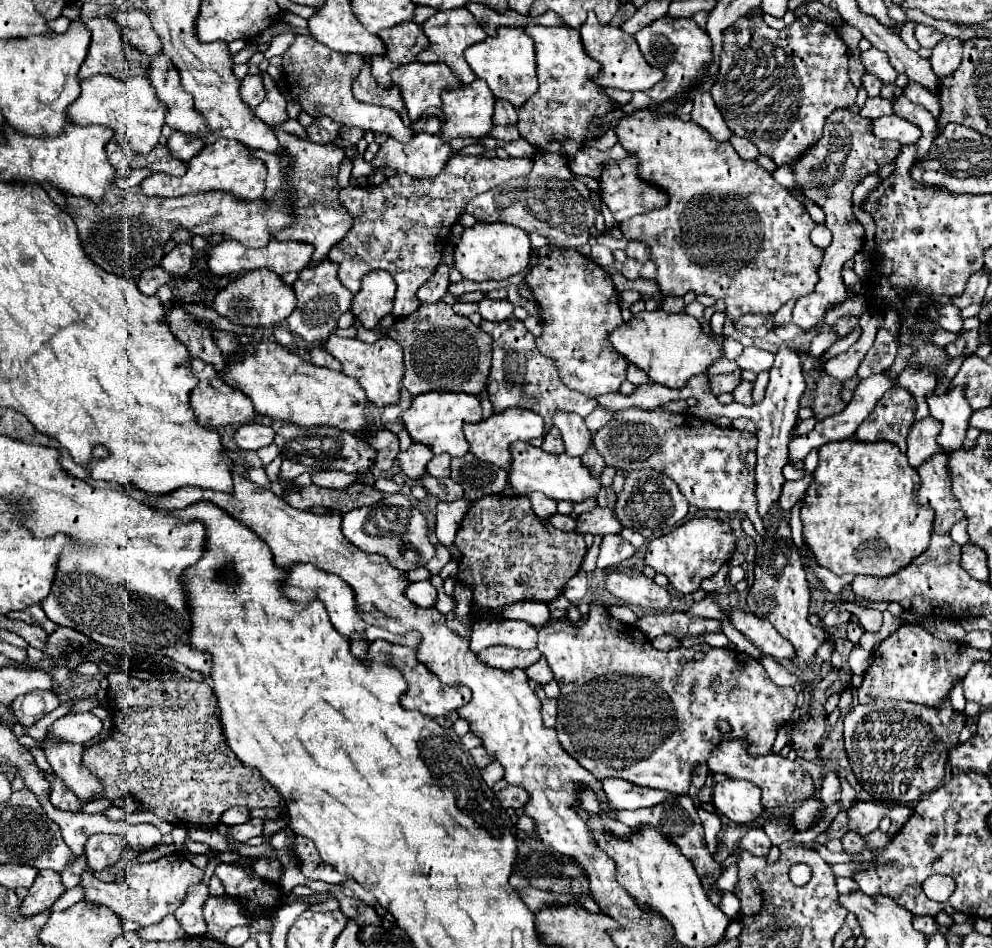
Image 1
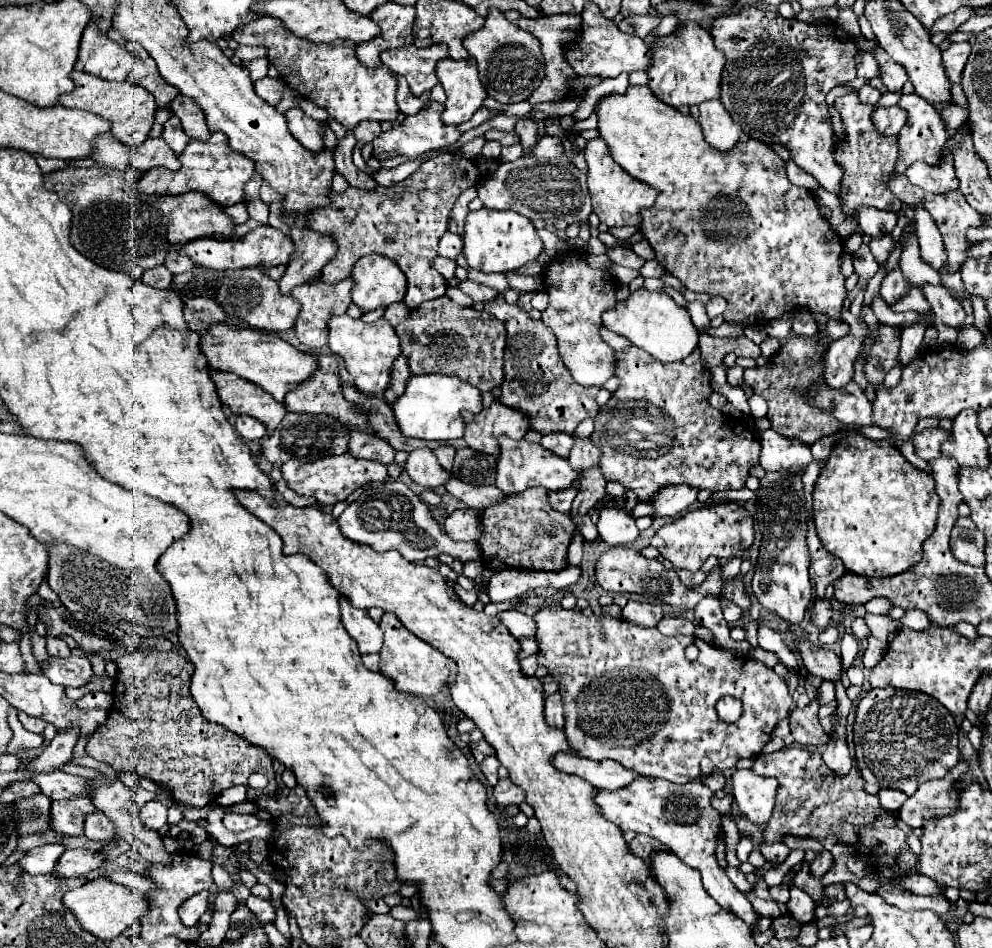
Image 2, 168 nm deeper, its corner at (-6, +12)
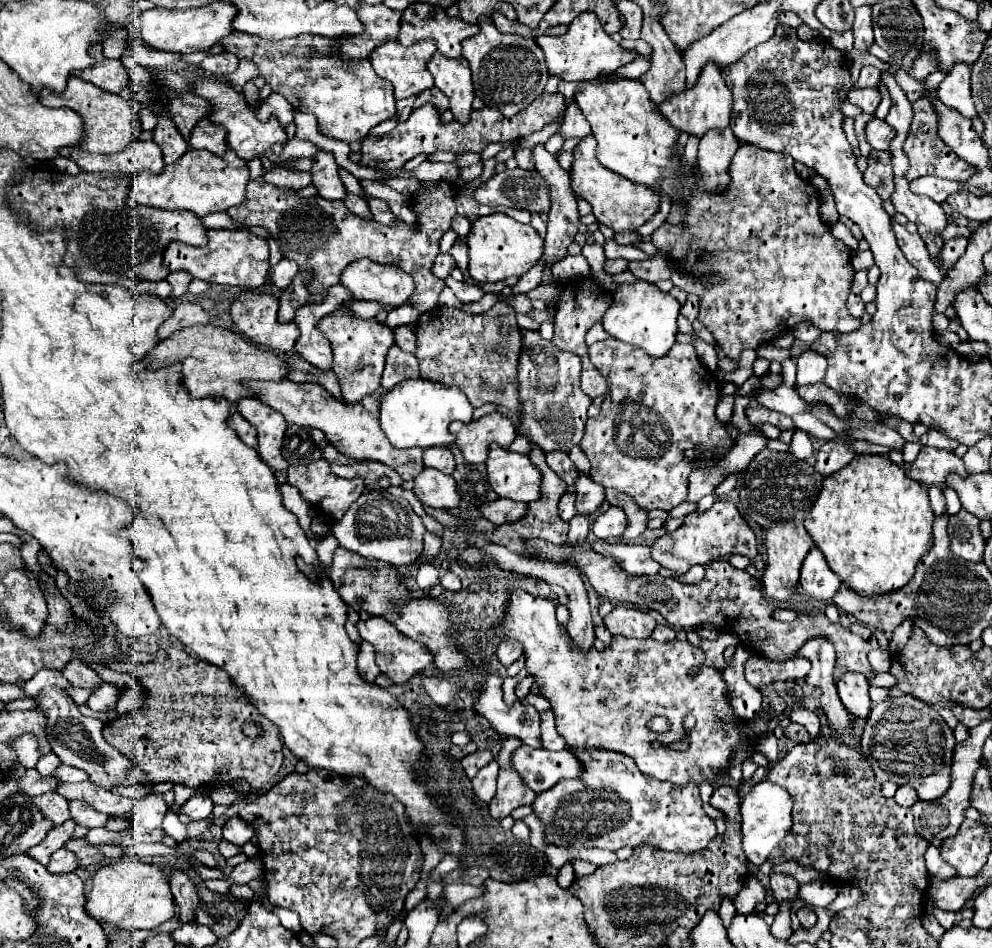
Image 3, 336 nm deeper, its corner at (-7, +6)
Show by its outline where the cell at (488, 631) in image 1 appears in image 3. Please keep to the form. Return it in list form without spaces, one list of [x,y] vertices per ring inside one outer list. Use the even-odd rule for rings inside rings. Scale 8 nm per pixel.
[[[503,641],[497,645],[497,659],[503,667],[509,667],[513,661],[517,661],[521,657],[521,645],[517,641]]]

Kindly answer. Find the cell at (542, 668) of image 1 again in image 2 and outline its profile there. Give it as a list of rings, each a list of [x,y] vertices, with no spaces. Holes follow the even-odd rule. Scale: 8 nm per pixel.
[[[530,655],[530,657],[522,659],[522,673],[544,677],[544,675],[548,675],[548,669],[542,667],[542,665],[538,665],[538,655]]]

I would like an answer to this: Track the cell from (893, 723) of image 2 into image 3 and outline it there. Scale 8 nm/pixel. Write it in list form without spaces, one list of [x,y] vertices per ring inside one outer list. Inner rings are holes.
[[[903,695],[903,697],[891,697],[889,701],[883,701],[881,705],[875,705],[871,709],[871,715],[865,723],[865,731],[861,737],[861,753],[865,755],[865,759],[869,761],[869,765],[873,767],[877,779],[881,783],[885,781],[893,781],[897,785],[911,785],[921,801],[933,801],[939,799],[949,783],[949,775],[951,775],[951,759],[953,759],[953,731],[951,727],[943,721],[943,717],[939,715],[937,707],[927,705],[911,695]]]

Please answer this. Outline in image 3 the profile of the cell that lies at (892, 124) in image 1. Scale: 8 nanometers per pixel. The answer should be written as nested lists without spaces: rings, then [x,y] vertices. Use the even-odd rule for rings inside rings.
[[[871,119],[867,125],[865,125],[865,135],[867,135],[867,141],[873,149],[879,149],[879,151],[885,151],[889,147],[889,141],[893,139],[895,131],[891,131],[891,127],[881,121],[881,119]]]

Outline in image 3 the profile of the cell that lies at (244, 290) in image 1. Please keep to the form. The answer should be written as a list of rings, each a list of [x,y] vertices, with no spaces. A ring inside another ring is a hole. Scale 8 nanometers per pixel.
[[[243,289],[239,293],[239,299],[231,305],[231,317],[239,333],[243,333],[251,343],[263,345],[275,353],[289,353],[299,339],[299,329],[295,323],[279,323],[277,321],[277,299],[269,293],[253,293],[249,289]]]

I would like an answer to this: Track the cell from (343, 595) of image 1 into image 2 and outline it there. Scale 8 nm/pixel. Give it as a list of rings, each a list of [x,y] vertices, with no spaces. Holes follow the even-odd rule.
[[[340,597],[340,613],[342,623],[352,639],[356,639],[360,653],[378,653],[382,647],[382,629],[378,629],[378,623],[370,619],[368,611],[354,609],[346,597]]]

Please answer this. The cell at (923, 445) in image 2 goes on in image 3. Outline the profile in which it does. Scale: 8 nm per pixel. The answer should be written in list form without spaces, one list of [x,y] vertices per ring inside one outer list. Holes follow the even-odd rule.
[[[923,447],[919,457],[911,463],[907,477],[923,483],[925,487],[937,487],[943,491],[947,487],[947,475],[951,473],[957,473],[959,477],[967,477],[961,457],[945,449]]]

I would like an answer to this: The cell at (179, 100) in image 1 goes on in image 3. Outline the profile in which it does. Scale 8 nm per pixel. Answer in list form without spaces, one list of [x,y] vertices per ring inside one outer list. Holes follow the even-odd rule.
[[[209,119],[199,121],[195,131],[191,133],[189,145],[195,149],[207,149],[215,155],[225,155],[229,149],[227,143],[223,143],[223,127],[215,127],[215,123],[209,123]]]

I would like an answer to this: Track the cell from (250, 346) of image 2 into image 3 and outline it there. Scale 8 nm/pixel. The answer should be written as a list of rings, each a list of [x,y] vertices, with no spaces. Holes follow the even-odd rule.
[[[193,325],[173,333],[169,339],[161,341],[151,351],[151,359],[147,359],[147,367],[169,367],[169,363],[181,363],[183,385],[191,397],[219,395],[227,401],[239,401],[251,395],[247,387],[243,387],[243,379],[279,381],[287,375],[287,367],[279,355],[245,341],[233,331],[213,325]]]

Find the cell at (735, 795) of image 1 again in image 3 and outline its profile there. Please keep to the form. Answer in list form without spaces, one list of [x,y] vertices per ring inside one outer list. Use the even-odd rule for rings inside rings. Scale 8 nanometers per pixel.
[[[759,781],[753,785],[749,795],[745,795],[741,803],[741,825],[743,825],[743,851],[747,859],[753,865],[761,865],[767,861],[767,855],[777,847],[777,843],[789,833],[791,829],[791,809],[793,809],[793,799],[791,795],[769,781]]]

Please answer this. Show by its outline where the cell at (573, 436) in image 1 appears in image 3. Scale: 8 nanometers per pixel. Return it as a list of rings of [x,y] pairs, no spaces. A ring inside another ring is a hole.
[[[579,475],[577,485],[575,485],[575,495],[577,495],[575,509],[577,509],[577,513],[591,517],[605,501],[603,493],[605,493],[605,489],[601,485],[597,485],[591,477]]]

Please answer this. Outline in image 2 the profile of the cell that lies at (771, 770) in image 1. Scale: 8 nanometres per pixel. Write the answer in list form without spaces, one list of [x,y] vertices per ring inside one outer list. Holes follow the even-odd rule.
[[[784,747],[770,755],[754,759],[752,771],[758,775],[768,775],[778,779],[776,807],[766,825],[764,841],[782,841],[782,835],[792,833],[798,837],[814,837],[824,847],[834,843],[858,845],[860,855],[870,855],[876,871],[882,867],[892,867],[894,857],[900,849],[906,849],[906,835],[896,829],[896,813],[880,807],[876,795],[864,791],[864,779],[860,771],[852,769],[844,777],[836,777],[822,761],[818,749],[798,749]]]

